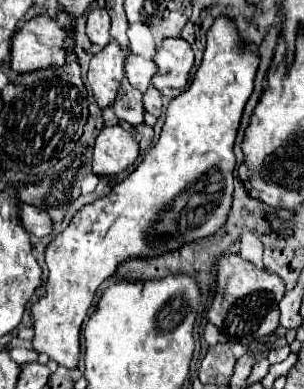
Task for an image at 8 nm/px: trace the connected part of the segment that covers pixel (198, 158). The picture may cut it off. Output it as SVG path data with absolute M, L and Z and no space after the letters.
M215 21L211 31L207 33L205 55L193 77L193 83L181 95L171 99L165 113L165 125L155 147L147 151L137 169L129 173L125 181L115 185L109 195L79 209L73 215L71 223L65 227L65 231L61 231L47 245L45 263L49 267L49 277L45 285L45 295L31 307L35 321L35 351L49 355L49 359L57 361L61 367L75 369L79 361L81 325L93 305L93 297L99 285L109 279L119 269L119 265L129 259L151 259L169 251L177 251L183 247L181 243L191 243L209 237L223 227L233 201L233 143L241 123L243 107L253 93L257 65L257 53L247 53L239 45L239 39L235 39L235 29L231 29L227 21Z

